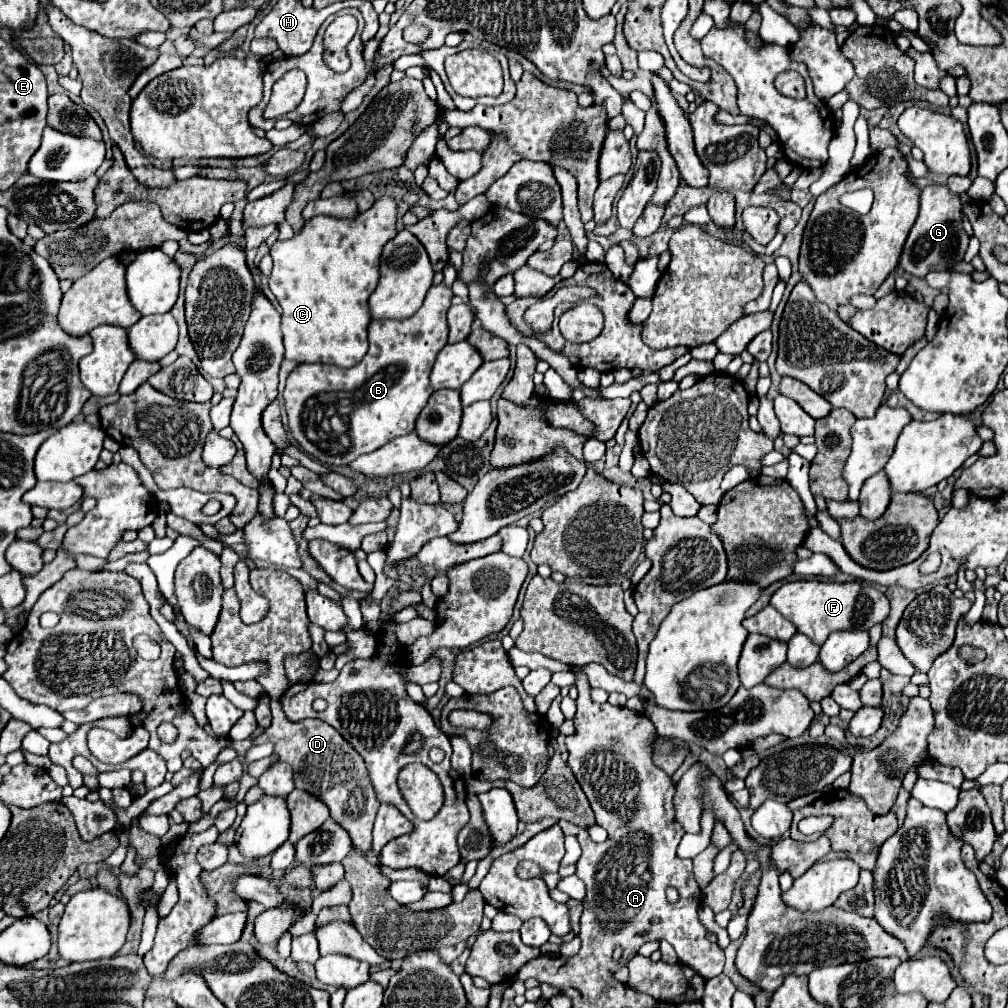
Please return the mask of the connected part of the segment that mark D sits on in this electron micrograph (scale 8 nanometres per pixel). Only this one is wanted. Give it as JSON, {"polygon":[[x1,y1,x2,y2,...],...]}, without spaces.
{"polygon":[[270,700,270,710,272,710,272,726,264,730,264,734,254,738,254,742,256,744,272,742,274,752,280,756,280,762,288,762,296,770,296,788,304,788,306,792,320,796,328,804,330,816,340,820,340,824,348,828,354,848,368,850,372,846,372,822,376,818,380,802,376,798,362,756,330,724,316,718,290,722,278,700]]}

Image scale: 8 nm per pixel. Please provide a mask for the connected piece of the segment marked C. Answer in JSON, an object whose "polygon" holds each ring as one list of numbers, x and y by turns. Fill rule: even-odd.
{"polygon":[[382,196,374,202,374,210,366,210,362,214,358,214,354,220,338,220,338,218,332,218,332,216,314,216,312,220,306,220,302,230,298,234,294,234,292,238,288,240,276,240,270,248,270,256,274,260,274,268,272,268,272,274,270,274,270,290,272,294,276,296,276,300,280,302,282,306,282,332,284,332,284,348,286,348,286,358,288,360,294,360,298,364,302,362,322,362,322,364,334,364,334,366,340,366,340,368,348,368,348,366,354,366,358,364,366,350,368,350,368,336,366,336,366,330,368,330,368,324,370,324,370,308,368,308,368,298,372,294,372,290,376,288,378,284,378,278,380,278,380,254,382,254,382,248,386,246,388,240,392,240,398,230,396,230,396,216,398,216,398,204,392,196]]}

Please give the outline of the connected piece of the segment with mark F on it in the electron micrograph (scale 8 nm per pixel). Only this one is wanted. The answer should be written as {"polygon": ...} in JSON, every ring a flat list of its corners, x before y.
{"polygon":[[824,580,786,582,774,592,770,604,790,622,794,622,798,632,806,634,820,646,836,630,870,630,870,626,884,622,890,612,890,604,884,592,860,582,848,582,848,584,824,582]]}

